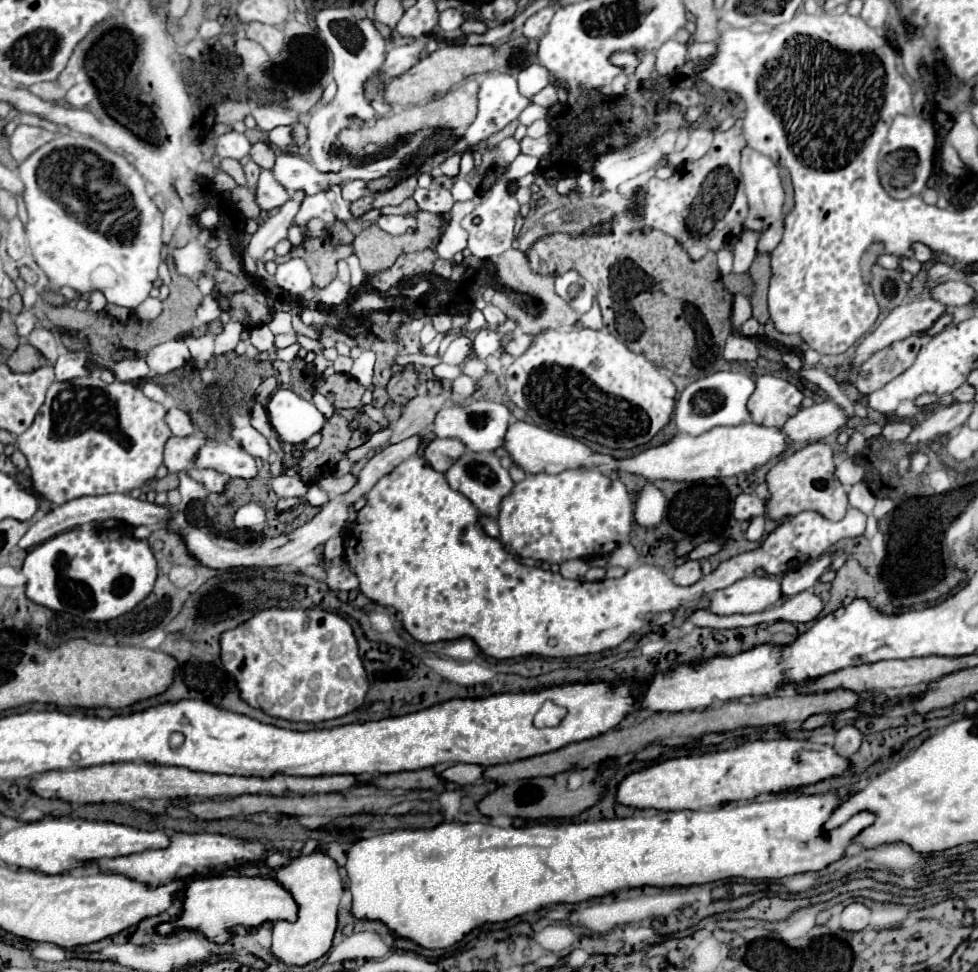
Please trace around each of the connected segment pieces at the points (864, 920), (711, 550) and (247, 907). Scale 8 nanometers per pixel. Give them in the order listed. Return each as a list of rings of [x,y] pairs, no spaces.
[[[850,903],[840,915],[840,927],[844,931],[862,931],[870,921],[870,909],[862,903]]]
[[[700,543],[686,557],[688,559],[706,559],[706,557],[718,553],[720,549],[722,549],[722,543]]]
[[[204,875],[186,883],[180,917],[156,927],[158,935],[172,935],[182,929],[198,931],[212,943],[228,943],[234,927],[258,927],[264,921],[296,921],[298,903],[270,875]]]

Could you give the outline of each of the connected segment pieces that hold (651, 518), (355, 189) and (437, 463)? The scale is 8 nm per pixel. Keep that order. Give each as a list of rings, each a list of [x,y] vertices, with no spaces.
[[[646,483],[636,491],[632,515],[638,525],[650,531],[656,529],[662,523],[664,509],[666,509],[666,497],[654,483]]]
[[[348,181],[342,185],[342,197],[346,201],[356,201],[366,193],[366,181]]]
[[[434,439],[426,451],[424,451],[424,459],[428,461],[430,467],[434,467],[436,471],[448,471],[448,467],[452,467],[452,463],[456,463],[462,455],[466,453],[464,443],[460,443],[458,439]]]

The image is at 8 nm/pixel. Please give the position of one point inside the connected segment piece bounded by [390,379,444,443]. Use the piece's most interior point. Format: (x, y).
(419, 414)

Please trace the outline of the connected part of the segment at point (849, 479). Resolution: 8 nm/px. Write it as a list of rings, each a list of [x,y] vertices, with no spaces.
[[[842,459],[838,463],[838,467],[836,467],[836,475],[838,475],[838,479],[844,485],[854,485],[854,483],[858,483],[864,477],[864,469],[858,467],[858,465],[854,465],[854,461]]]

